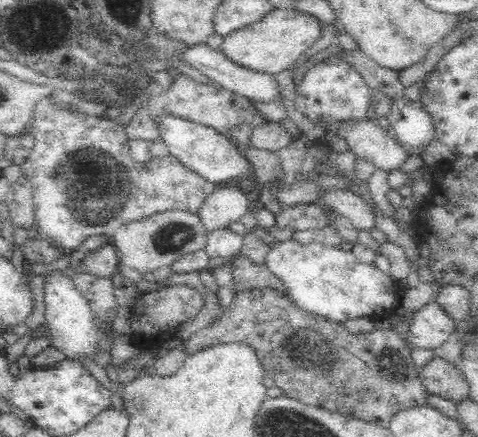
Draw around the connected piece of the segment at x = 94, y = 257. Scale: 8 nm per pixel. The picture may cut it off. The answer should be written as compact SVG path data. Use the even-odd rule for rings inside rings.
M110 242L102 244L98 249L92 252L85 252L85 258L80 263L79 268L66 268L62 271L62 275L70 276L74 274L75 271L88 271L92 275L97 275L98 277L109 277L114 273L118 272L119 263L121 257L119 256L119 251L117 247Z

